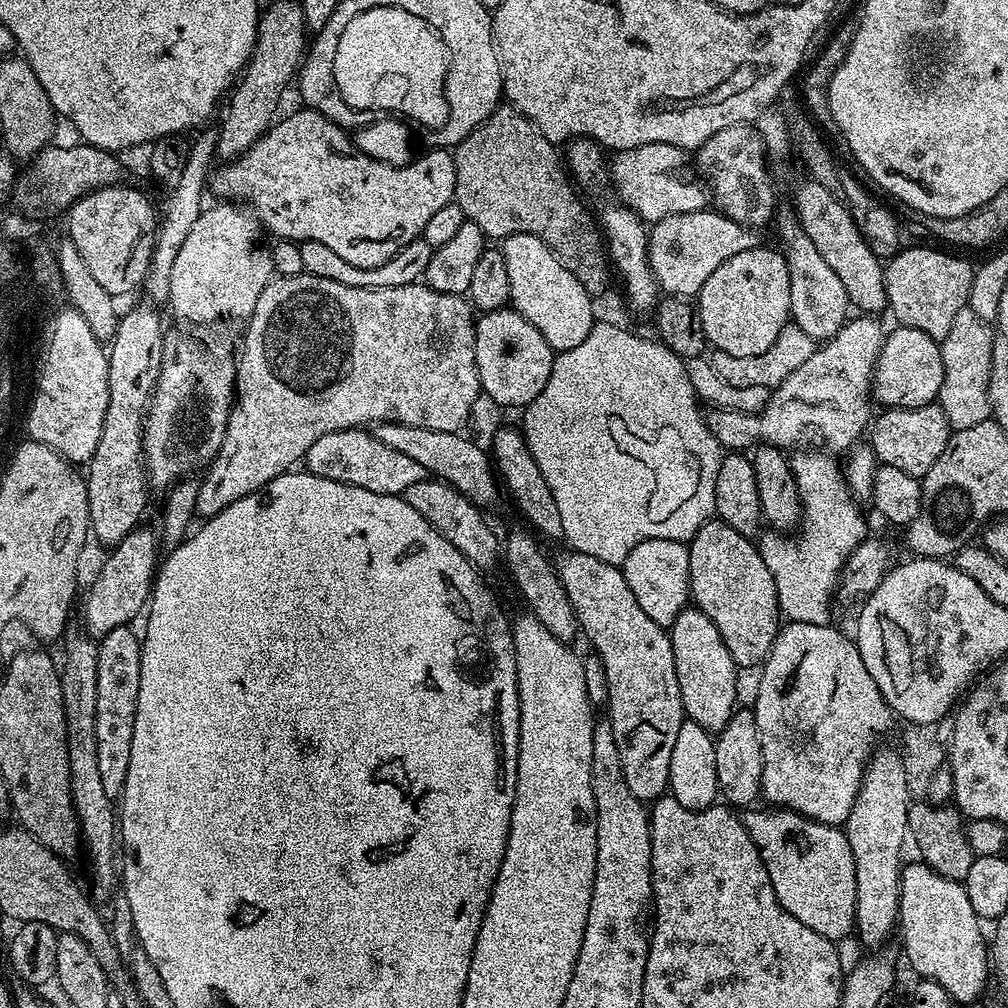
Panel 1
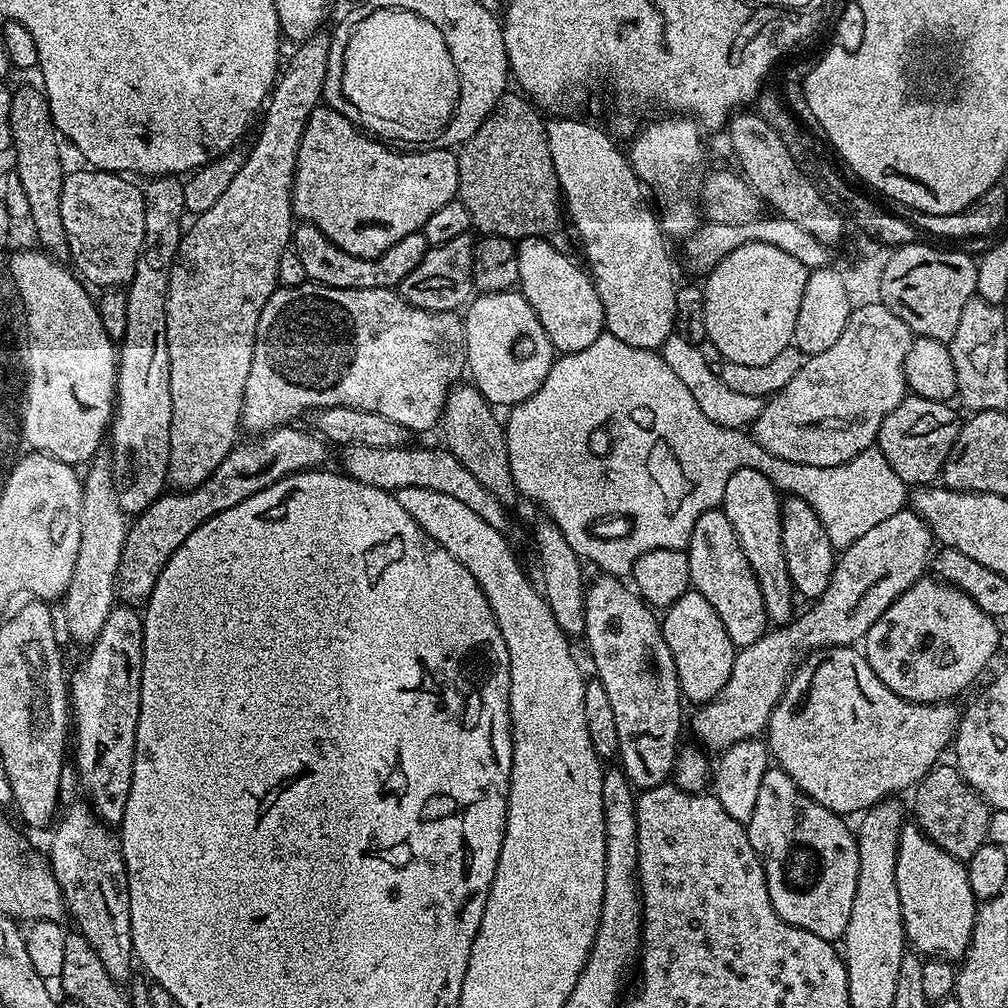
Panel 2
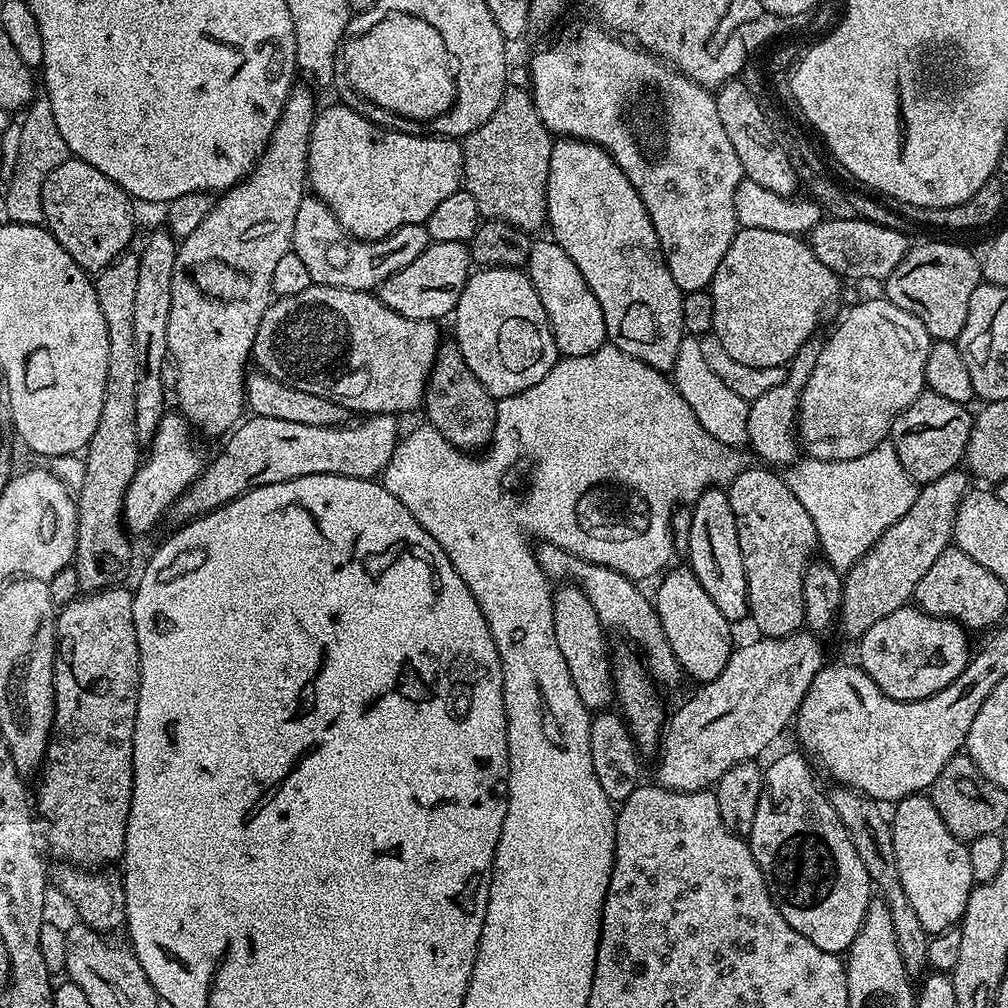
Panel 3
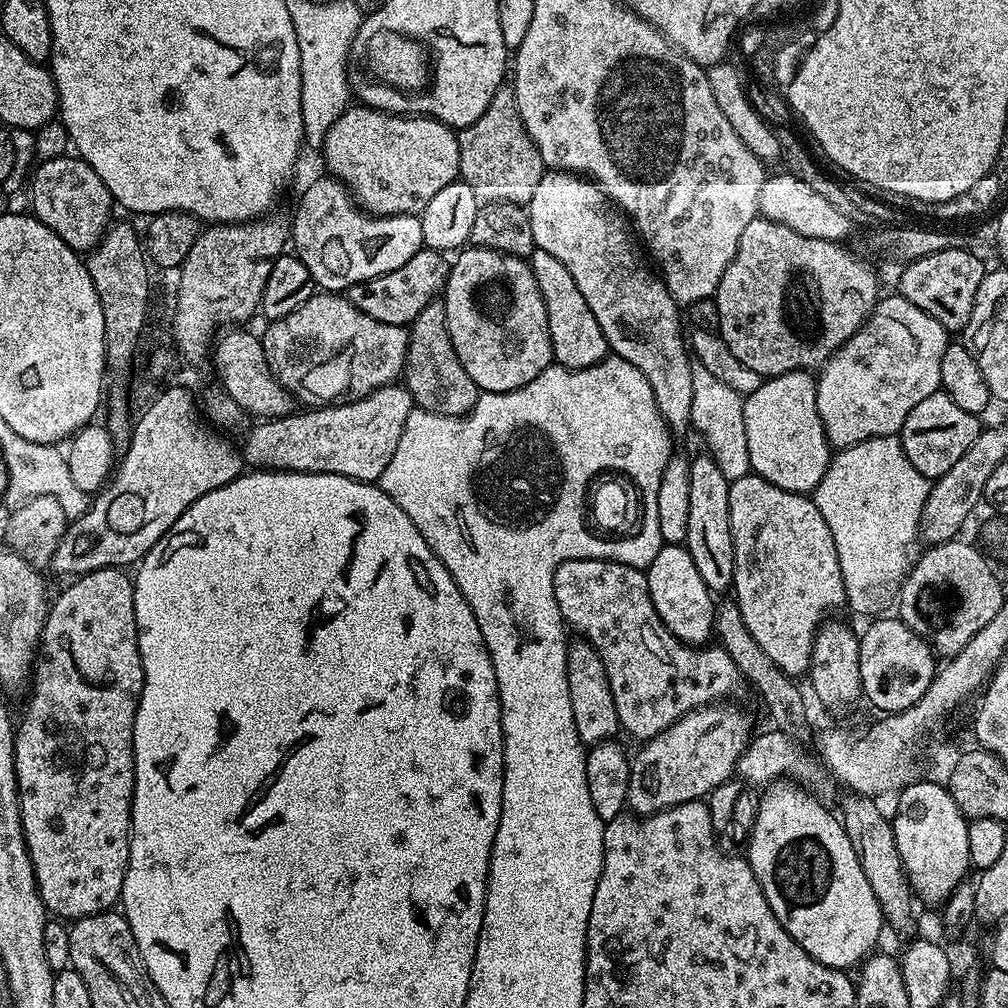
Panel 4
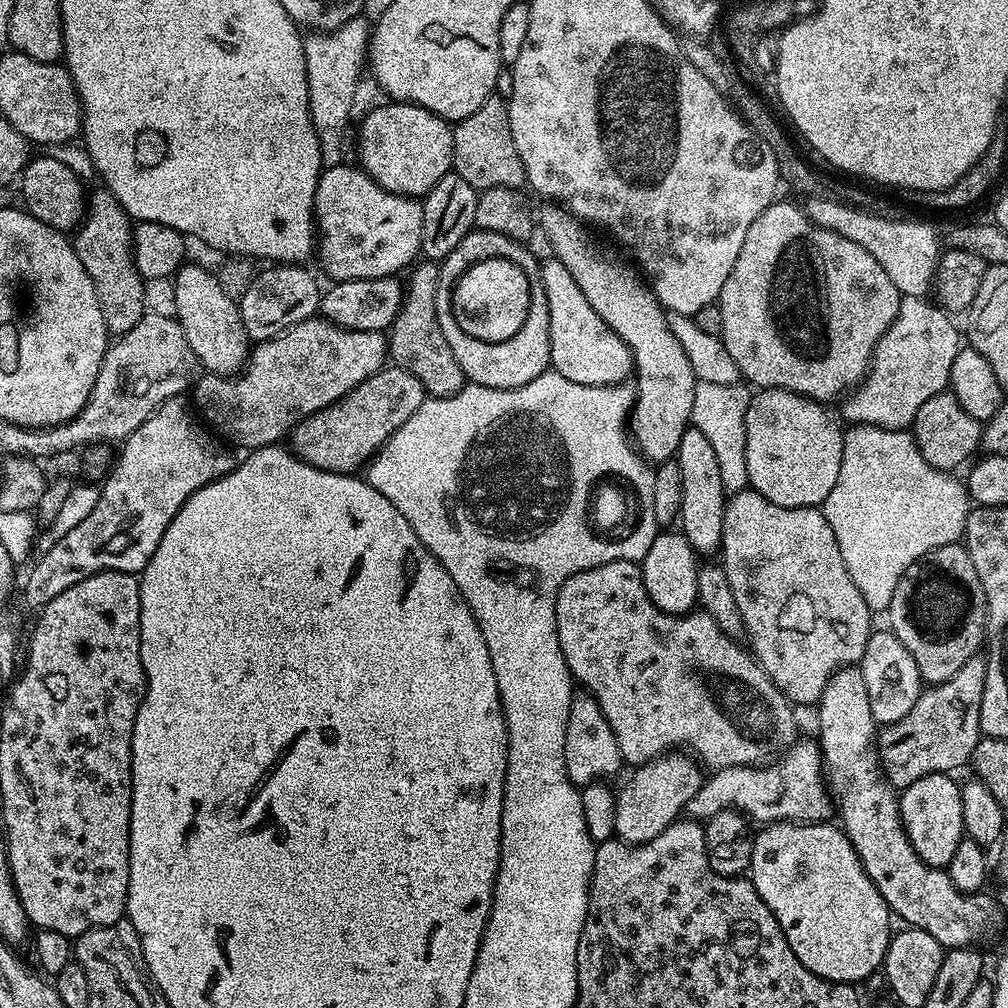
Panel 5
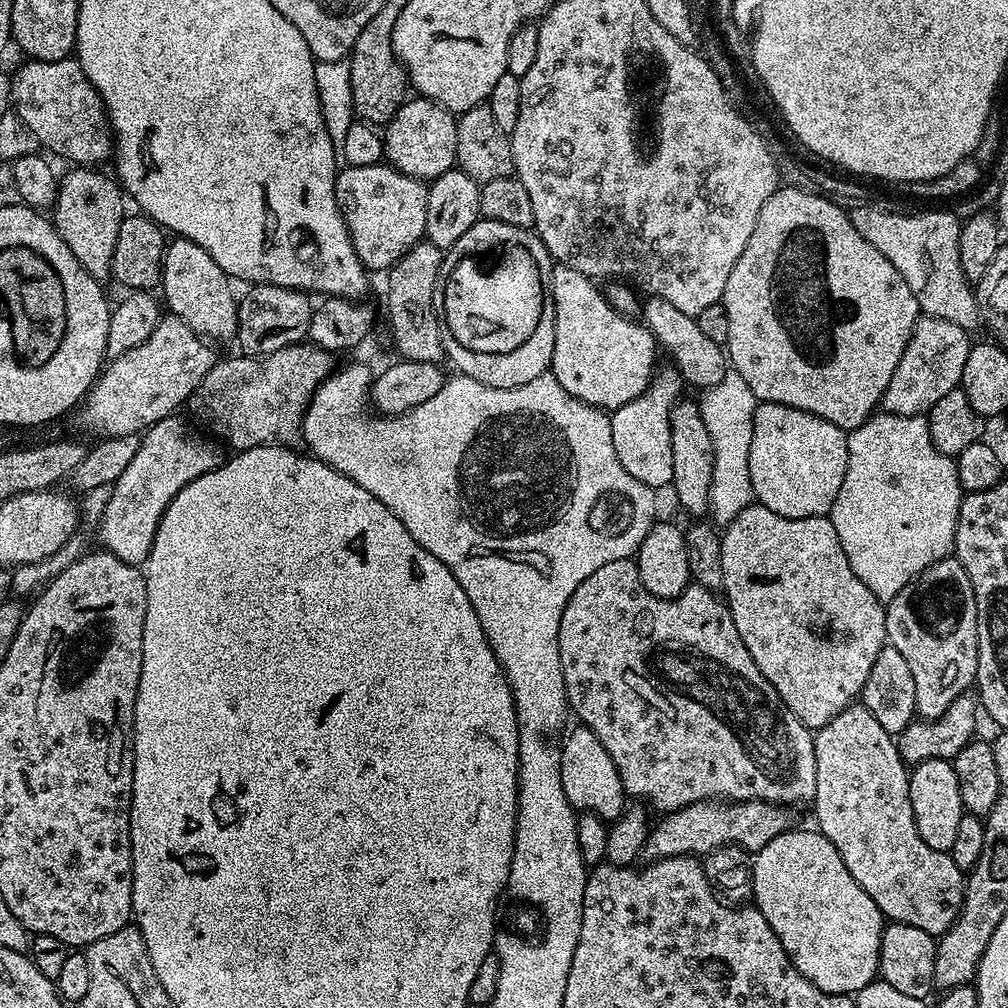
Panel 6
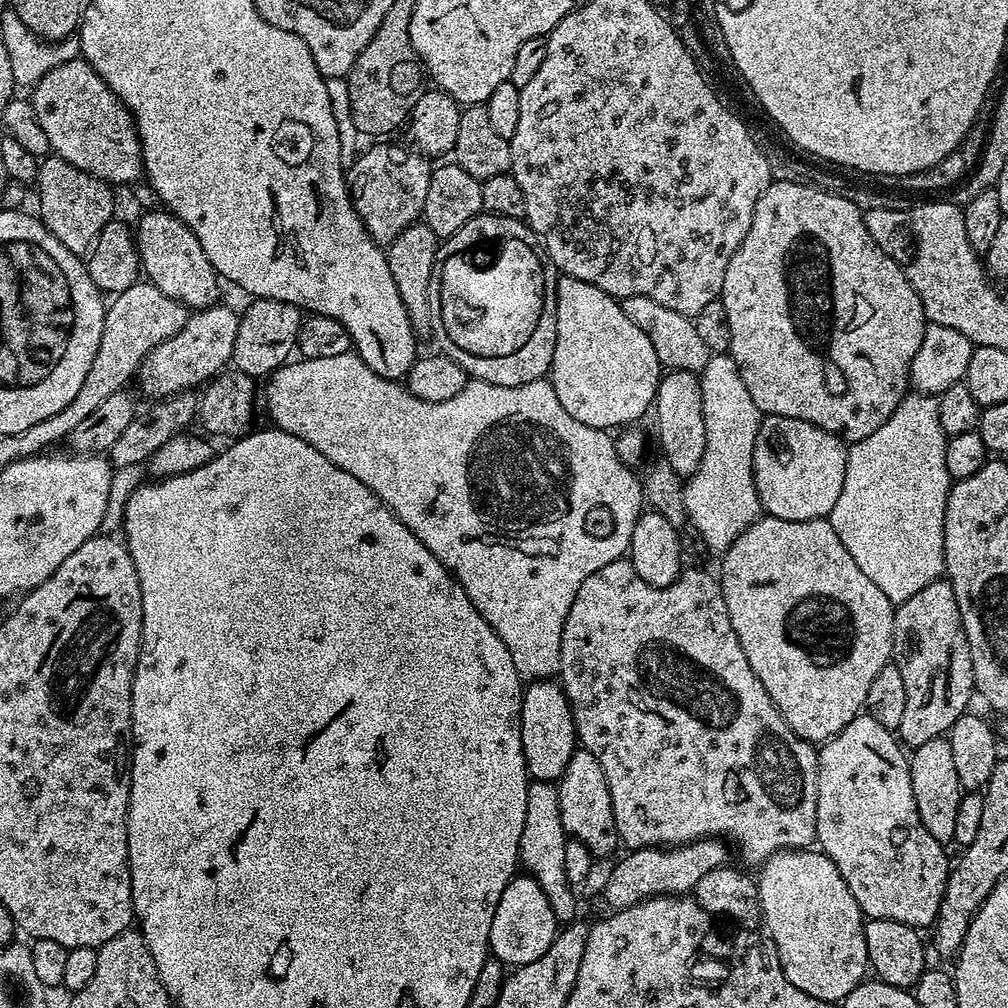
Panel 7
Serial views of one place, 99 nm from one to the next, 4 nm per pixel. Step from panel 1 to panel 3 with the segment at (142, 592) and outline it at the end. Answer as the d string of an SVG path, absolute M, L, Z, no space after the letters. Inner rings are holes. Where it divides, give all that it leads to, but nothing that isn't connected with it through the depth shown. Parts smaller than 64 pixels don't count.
M368 414L361 420L364 420L361 424L345 422L339 428L331 428L249 415L232 428L216 461L209 463L172 504L170 516L176 519L177 525L187 524L234 502L252 488L303 476L349 476L359 480L379 477L401 439L397 417L392 414Z

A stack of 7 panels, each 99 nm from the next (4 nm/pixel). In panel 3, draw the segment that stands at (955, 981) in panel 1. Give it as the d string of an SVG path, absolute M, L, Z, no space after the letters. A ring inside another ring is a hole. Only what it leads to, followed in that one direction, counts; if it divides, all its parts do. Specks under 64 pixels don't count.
M931 795L908 796L905 800L895 801L894 808L896 813L890 816L894 858L898 862L902 890L906 890L910 906L914 906L929 934L959 925L964 919L968 895L974 887L968 844L950 832Z

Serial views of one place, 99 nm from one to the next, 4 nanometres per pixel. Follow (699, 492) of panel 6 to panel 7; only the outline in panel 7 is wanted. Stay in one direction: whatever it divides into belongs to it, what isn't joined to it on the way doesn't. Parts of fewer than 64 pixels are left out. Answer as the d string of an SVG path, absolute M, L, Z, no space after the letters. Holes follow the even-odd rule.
M668 370L661 375L660 385L656 391L656 403L654 405L654 416L656 412L656 436L660 439L659 455L682 478L693 476L702 466L702 454L706 454L706 418L702 414L702 386L700 377L694 372L677 372Z

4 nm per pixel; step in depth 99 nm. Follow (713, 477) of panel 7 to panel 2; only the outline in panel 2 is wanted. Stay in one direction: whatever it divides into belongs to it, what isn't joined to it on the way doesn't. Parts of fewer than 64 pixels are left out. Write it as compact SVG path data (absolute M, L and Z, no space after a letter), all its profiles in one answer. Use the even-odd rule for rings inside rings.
M673 334L666 338L666 342L658 351L663 356L666 366L670 366L670 370L674 370L674 374L678 374L678 379L683 384L690 386L690 394L694 394L694 402L698 402L702 414L706 414L706 418L710 418L710 422L718 422L718 426L727 428L743 429L760 417L760 412L766 403L765 397L738 394L735 390L730 390L730 386L726 386L726 382L720 380L719 371L709 366L706 358L702 358L700 345L691 344L686 338Z

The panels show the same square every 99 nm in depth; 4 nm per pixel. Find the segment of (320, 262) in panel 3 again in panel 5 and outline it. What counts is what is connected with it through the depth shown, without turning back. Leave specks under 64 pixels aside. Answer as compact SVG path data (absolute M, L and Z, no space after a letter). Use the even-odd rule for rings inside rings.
M342 162L338 166L324 168L320 173L312 210L318 233L318 260L320 256L320 264L329 281L396 276L421 255L423 203L415 196L394 194L378 186L378 182L359 166L351 168L348 162Z

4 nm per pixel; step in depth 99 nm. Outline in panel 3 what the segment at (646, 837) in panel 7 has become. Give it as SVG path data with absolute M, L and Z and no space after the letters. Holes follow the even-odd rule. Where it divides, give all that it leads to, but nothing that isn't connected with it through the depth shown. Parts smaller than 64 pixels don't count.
M541 543L539 547L535 549L535 554L542 570L553 581L565 580L582 589L586 598L590 598L590 606L594 606L605 629L617 628L626 639L633 640L633 642L628 642L635 645L646 657L648 670L657 685L672 684L676 679L681 678L680 663L676 661L674 650L670 650L670 642L662 630L662 622L658 618L653 601L649 597L648 600L644 597L644 592L640 589L643 587L637 581L631 580L629 576L624 576L613 568L583 560L581 556L574 556L571 552L562 550L553 544Z

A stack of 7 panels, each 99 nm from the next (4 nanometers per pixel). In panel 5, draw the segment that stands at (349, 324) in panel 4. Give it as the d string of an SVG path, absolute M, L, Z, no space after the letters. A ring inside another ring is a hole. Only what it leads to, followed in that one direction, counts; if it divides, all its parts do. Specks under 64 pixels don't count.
M323 318L303 320L274 338L259 341L249 351L248 363L239 374L201 375L194 384L194 408L197 413L204 412L215 435L229 445L237 444L243 450L271 448L307 416L321 412L366 382L366 378L385 367L388 359L384 332L340 328Z

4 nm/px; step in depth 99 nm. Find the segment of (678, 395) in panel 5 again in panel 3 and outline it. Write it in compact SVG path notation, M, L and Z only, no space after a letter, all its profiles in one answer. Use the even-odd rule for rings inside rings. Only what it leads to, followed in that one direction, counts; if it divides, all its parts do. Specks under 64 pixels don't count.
M572 137L553 143L550 174L547 175L546 224L551 237L562 246L578 270L582 270L586 286L590 286L594 298L598 298L606 322L607 343L630 354L630 358L638 358L638 362L646 362L646 366L654 366L654 370L671 373L674 358L678 358L678 346L682 346L686 335L682 322L684 293L664 261L657 232L641 196L604 148Z

